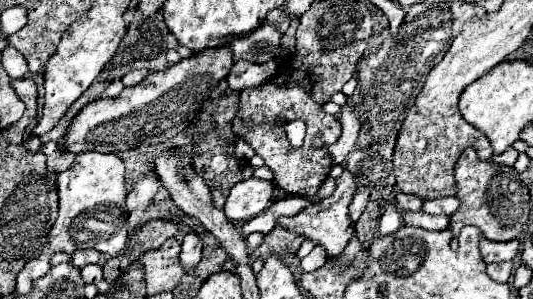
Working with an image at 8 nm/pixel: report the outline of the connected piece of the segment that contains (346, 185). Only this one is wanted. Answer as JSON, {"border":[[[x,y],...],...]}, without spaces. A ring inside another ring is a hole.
{"border":[[[345,168],[343,174],[335,180],[335,184],[337,184],[337,188],[335,188],[335,192],[333,192],[329,198],[319,200],[319,202],[315,202],[315,204],[309,204],[307,208],[303,208],[299,214],[295,214],[295,216],[291,216],[291,218],[279,218],[279,220],[277,220],[277,224],[283,226],[283,228],[287,228],[289,232],[301,234],[301,236],[305,236],[307,240],[323,246],[331,258],[337,256],[337,254],[341,254],[341,250],[347,246],[349,238],[351,238],[353,232],[355,232],[355,230],[353,230],[353,222],[349,220],[349,210],[347,210],[353,194],[355,194],[355,190],[357,190],[355,176]]]}

